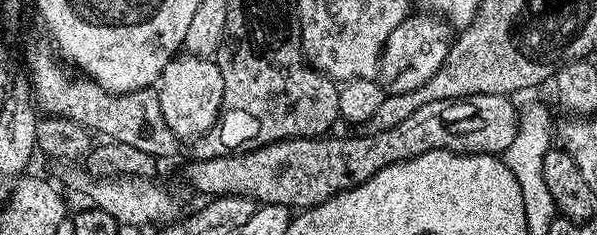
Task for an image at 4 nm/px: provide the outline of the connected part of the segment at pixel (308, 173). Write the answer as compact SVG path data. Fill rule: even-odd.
M473 95L463 99L432 101L416 113L400 121L393 129L367 132L360 137L340 139L337 135L316 139L281 139L274 143L261 144L256 149L240 155L219 155L216 158L193 160L184 175L189 185L204 197L220 195L240 195L253 198L261 204L284 204L291 209L305 209L322 204L340 192L364 184L380 170L390 165L403 163L433 151L454 151L457 155L501 156L512 145L518 132L519 108L514 108L515 100L508 95Z

